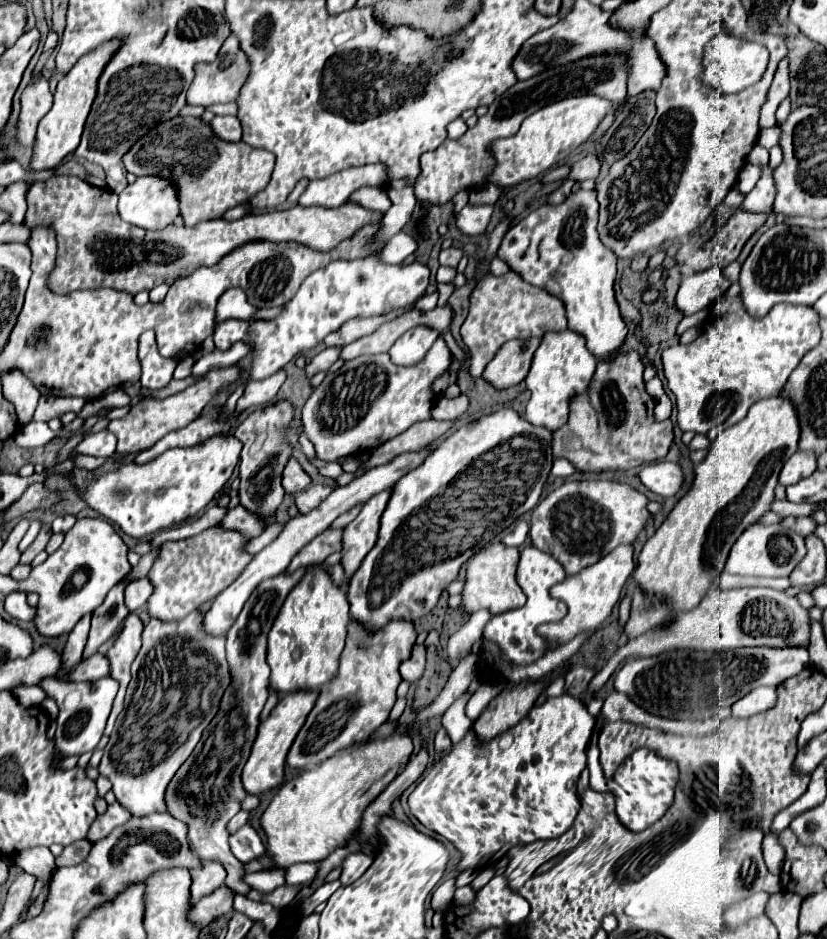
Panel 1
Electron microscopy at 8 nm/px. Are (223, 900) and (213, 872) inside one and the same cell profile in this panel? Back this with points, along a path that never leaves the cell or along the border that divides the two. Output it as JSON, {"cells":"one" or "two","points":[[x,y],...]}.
{"cells":"two","points":[[189,908],[193,908],[198,903],[198,900],[210,895],[210,892],[224,886]]}

